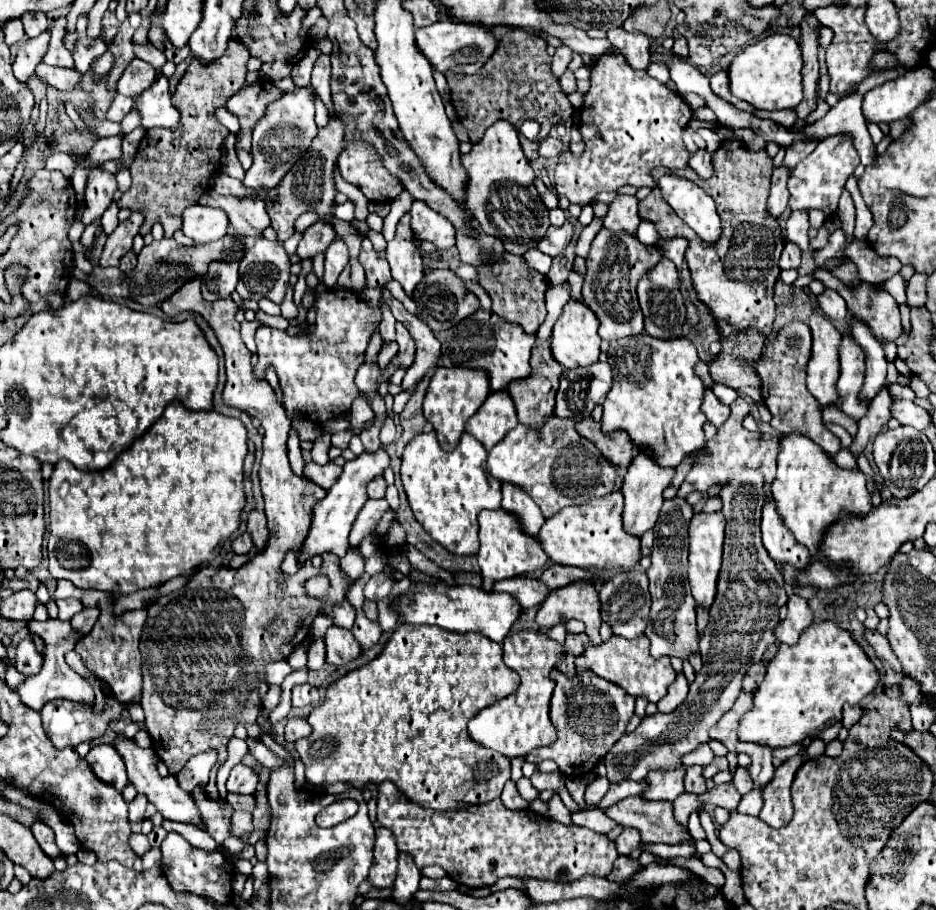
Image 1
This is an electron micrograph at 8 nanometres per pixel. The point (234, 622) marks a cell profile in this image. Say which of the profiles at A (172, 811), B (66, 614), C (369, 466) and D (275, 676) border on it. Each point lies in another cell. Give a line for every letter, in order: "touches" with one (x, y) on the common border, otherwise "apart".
A: touches (155, 753)
B: touches (72, 597)
C: touches (313, 508)
D: touches (270, 663)

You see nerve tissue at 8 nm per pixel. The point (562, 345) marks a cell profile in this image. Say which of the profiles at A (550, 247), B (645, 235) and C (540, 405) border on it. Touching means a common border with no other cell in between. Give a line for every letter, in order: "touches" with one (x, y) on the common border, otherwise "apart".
A: apart
B: apart
C: touches (553, 357)

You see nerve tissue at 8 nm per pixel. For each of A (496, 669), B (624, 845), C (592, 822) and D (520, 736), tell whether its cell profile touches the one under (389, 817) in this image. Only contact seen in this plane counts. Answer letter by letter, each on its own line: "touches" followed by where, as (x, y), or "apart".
A: touches (429, 808)
B: touches (615, 848)
C: touches (589, 828)
D: apart

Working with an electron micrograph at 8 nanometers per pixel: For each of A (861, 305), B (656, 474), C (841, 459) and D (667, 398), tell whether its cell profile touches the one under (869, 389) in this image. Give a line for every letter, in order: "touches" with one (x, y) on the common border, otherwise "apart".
A: touches (868, 326)
B: apart
C: apart
D: apart

